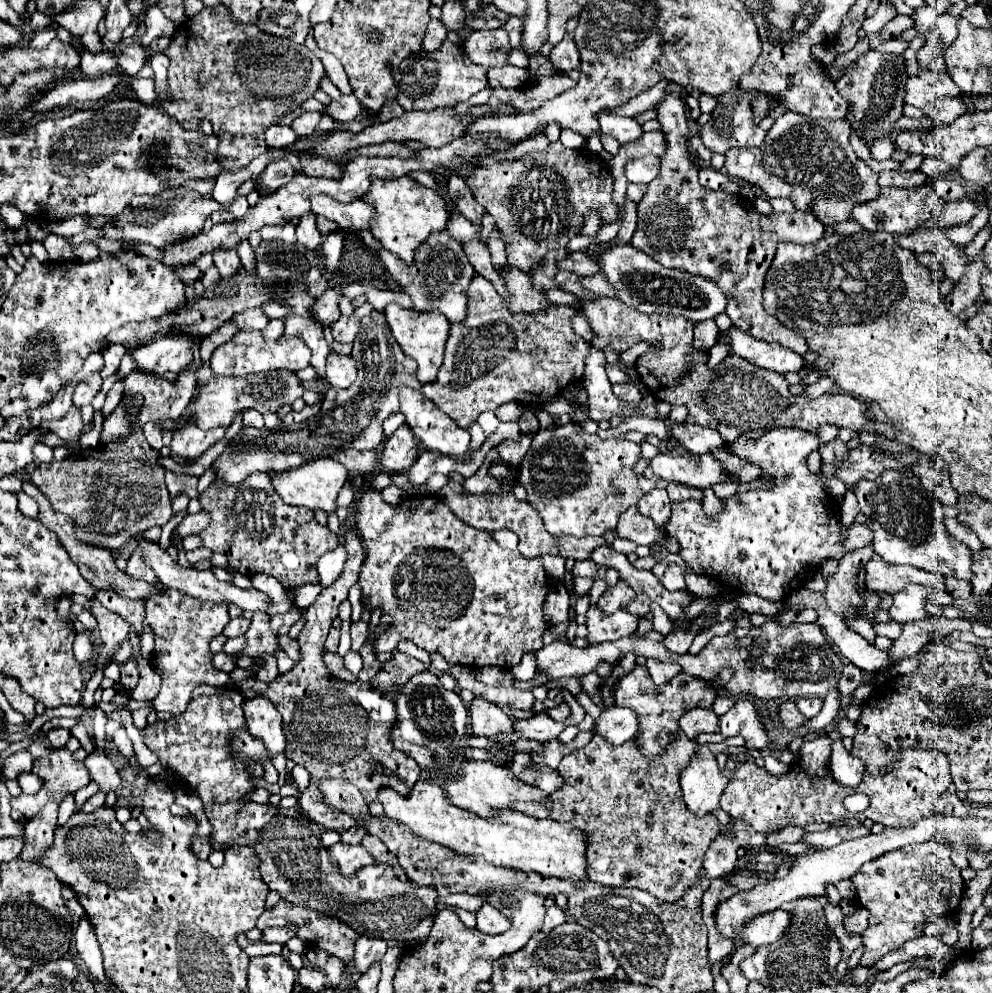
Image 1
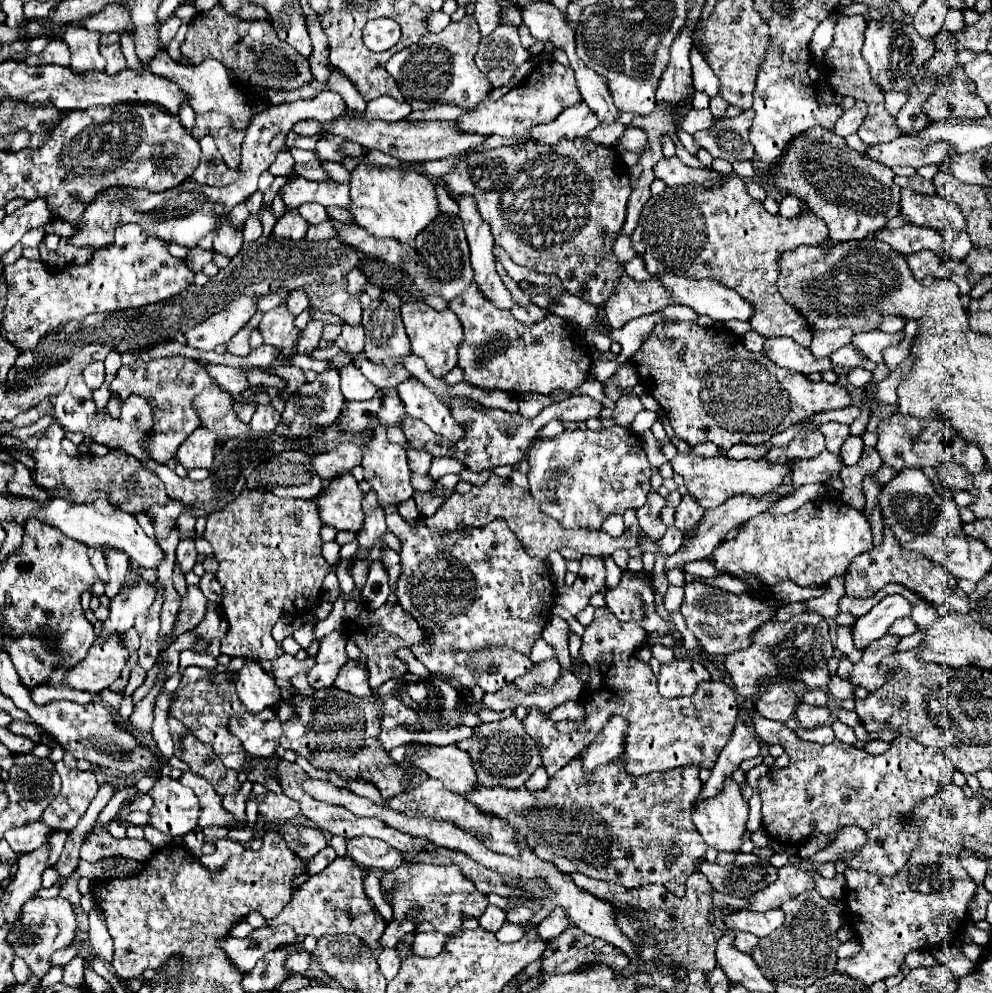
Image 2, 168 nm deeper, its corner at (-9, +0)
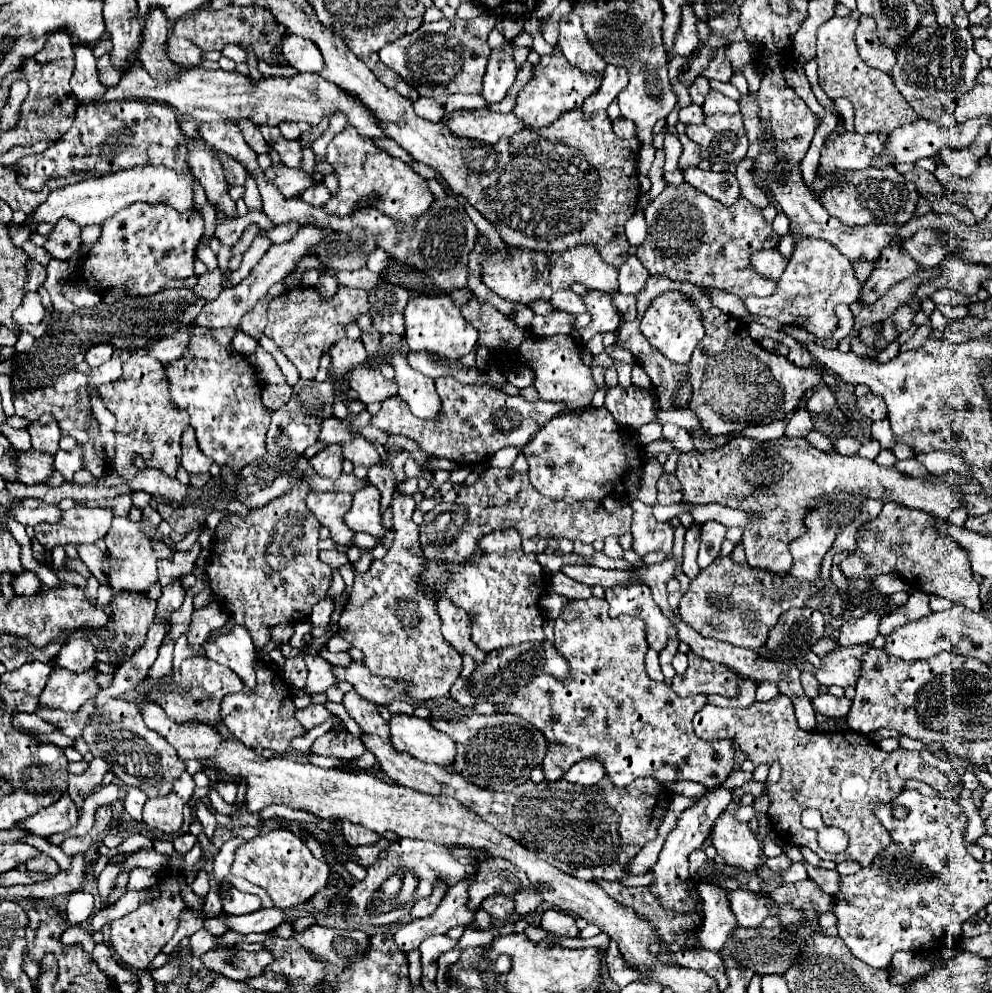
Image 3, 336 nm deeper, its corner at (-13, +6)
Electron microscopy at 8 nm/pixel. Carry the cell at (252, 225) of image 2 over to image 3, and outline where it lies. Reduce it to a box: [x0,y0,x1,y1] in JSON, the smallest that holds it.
[243,178,261,210]

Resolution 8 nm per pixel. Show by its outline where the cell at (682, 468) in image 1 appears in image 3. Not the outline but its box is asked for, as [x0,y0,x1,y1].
[675,436,965,576]

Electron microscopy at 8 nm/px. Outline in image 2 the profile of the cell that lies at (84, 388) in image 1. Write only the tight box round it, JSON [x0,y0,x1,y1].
[83,362,105,390]

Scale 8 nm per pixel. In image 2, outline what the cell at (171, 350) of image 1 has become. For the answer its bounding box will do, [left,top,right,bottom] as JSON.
[187,296,257,350]

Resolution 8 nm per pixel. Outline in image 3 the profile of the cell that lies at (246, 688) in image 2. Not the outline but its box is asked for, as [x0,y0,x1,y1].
[205,626,257,688]

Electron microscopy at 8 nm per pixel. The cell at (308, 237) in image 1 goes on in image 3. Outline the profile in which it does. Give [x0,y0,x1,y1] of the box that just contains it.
[301,184,331,208]

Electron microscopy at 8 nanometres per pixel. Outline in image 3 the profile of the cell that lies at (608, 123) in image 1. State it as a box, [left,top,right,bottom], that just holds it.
[559,12,607,74]

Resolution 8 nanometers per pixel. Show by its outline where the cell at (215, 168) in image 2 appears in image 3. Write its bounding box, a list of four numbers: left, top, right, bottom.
[213,152,247,186]

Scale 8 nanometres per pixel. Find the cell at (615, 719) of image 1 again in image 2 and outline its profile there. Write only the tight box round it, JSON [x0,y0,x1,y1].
[581,716,625,774]

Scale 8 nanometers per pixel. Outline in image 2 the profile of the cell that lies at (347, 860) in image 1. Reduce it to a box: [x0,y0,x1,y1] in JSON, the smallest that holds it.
[267,856,387,946]

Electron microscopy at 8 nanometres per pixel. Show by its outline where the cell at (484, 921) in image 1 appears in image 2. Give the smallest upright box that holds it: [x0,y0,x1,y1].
[479,904,505,932]

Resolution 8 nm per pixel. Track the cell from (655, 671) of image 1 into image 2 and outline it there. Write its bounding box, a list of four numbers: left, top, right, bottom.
[659,658,709,698]

